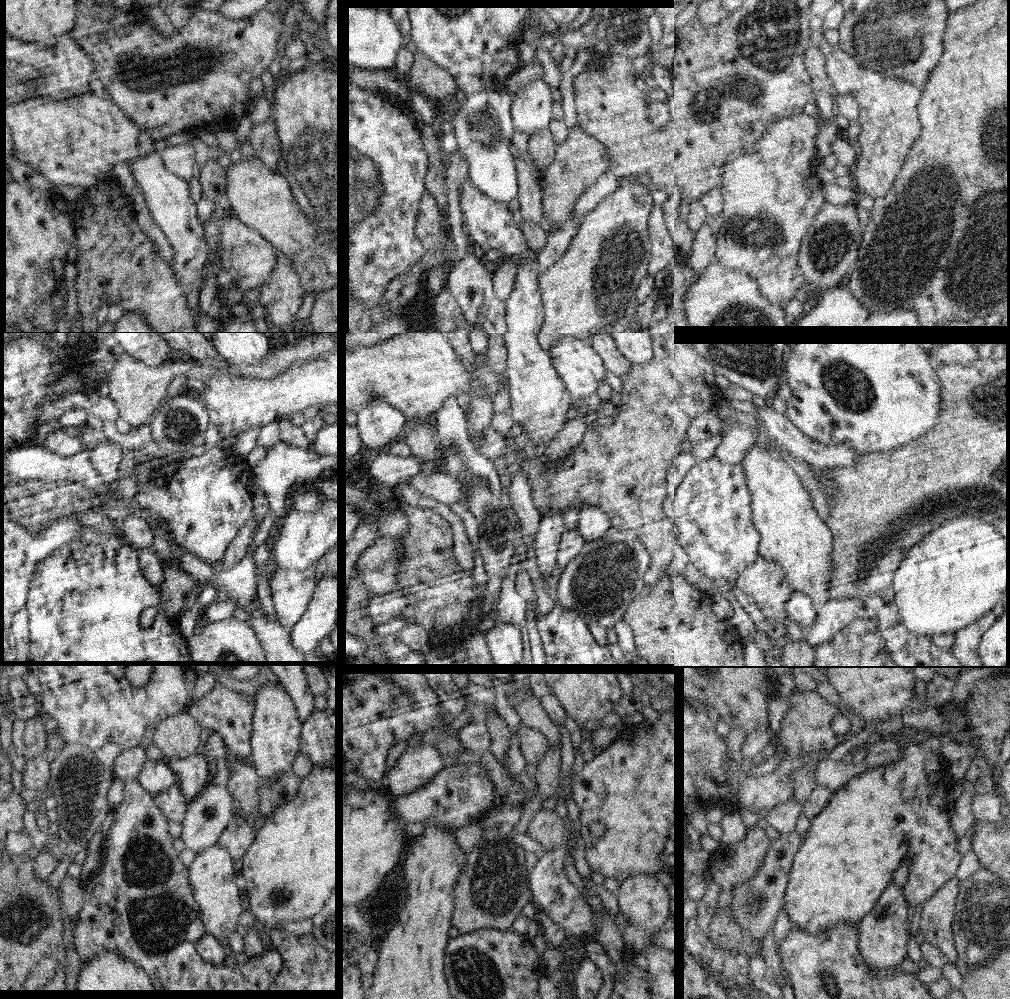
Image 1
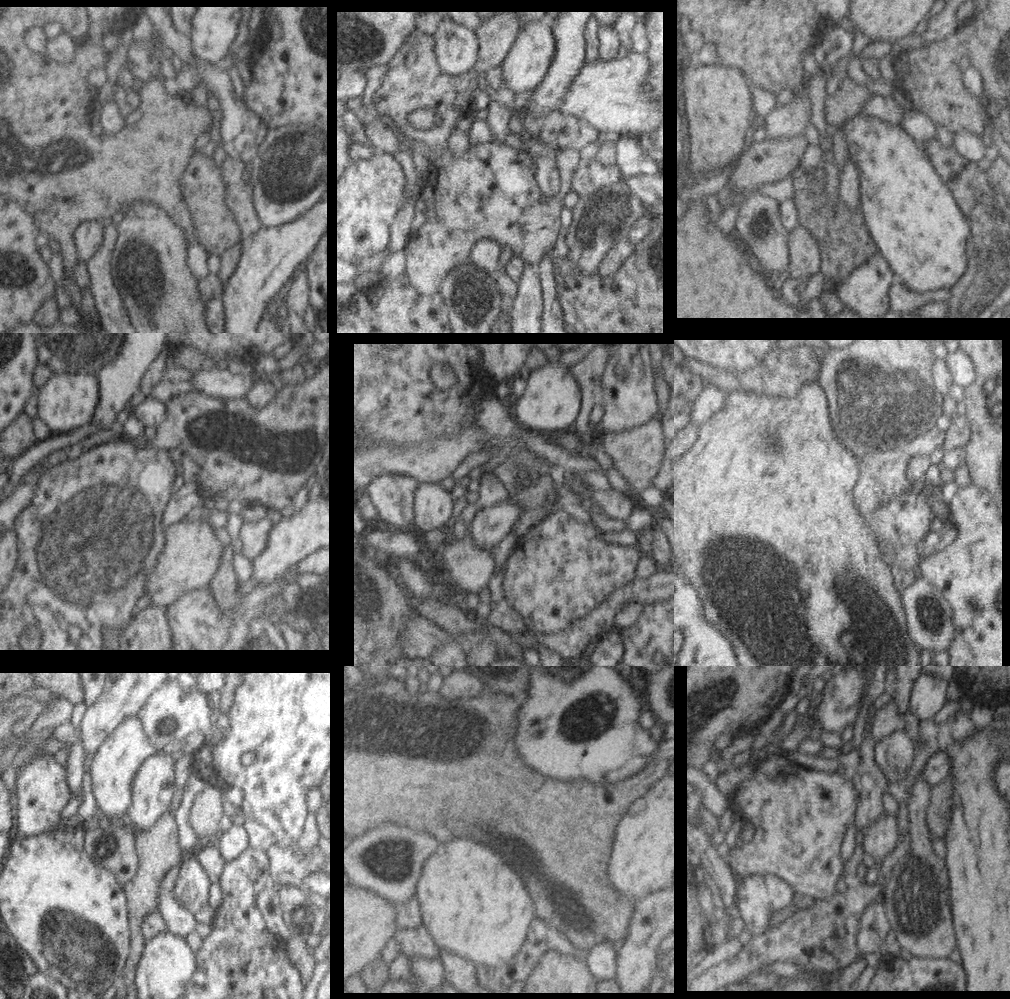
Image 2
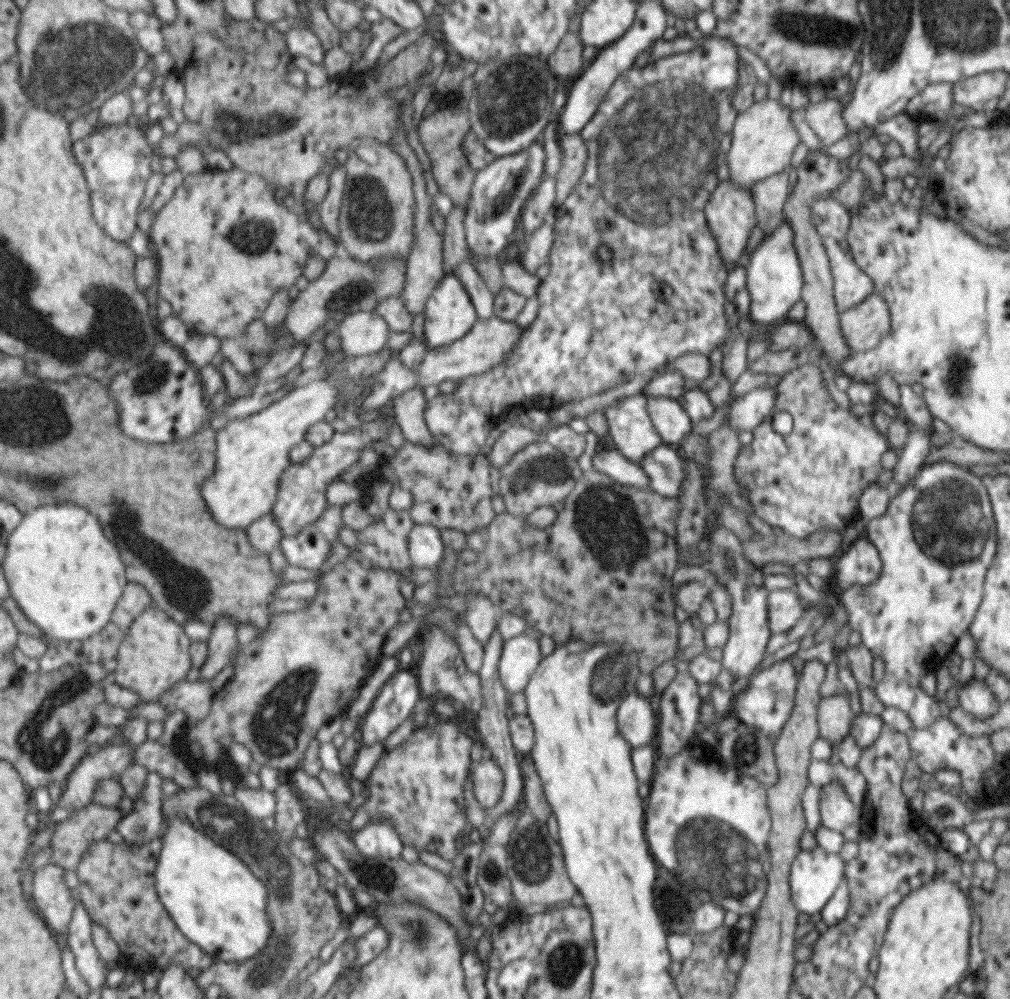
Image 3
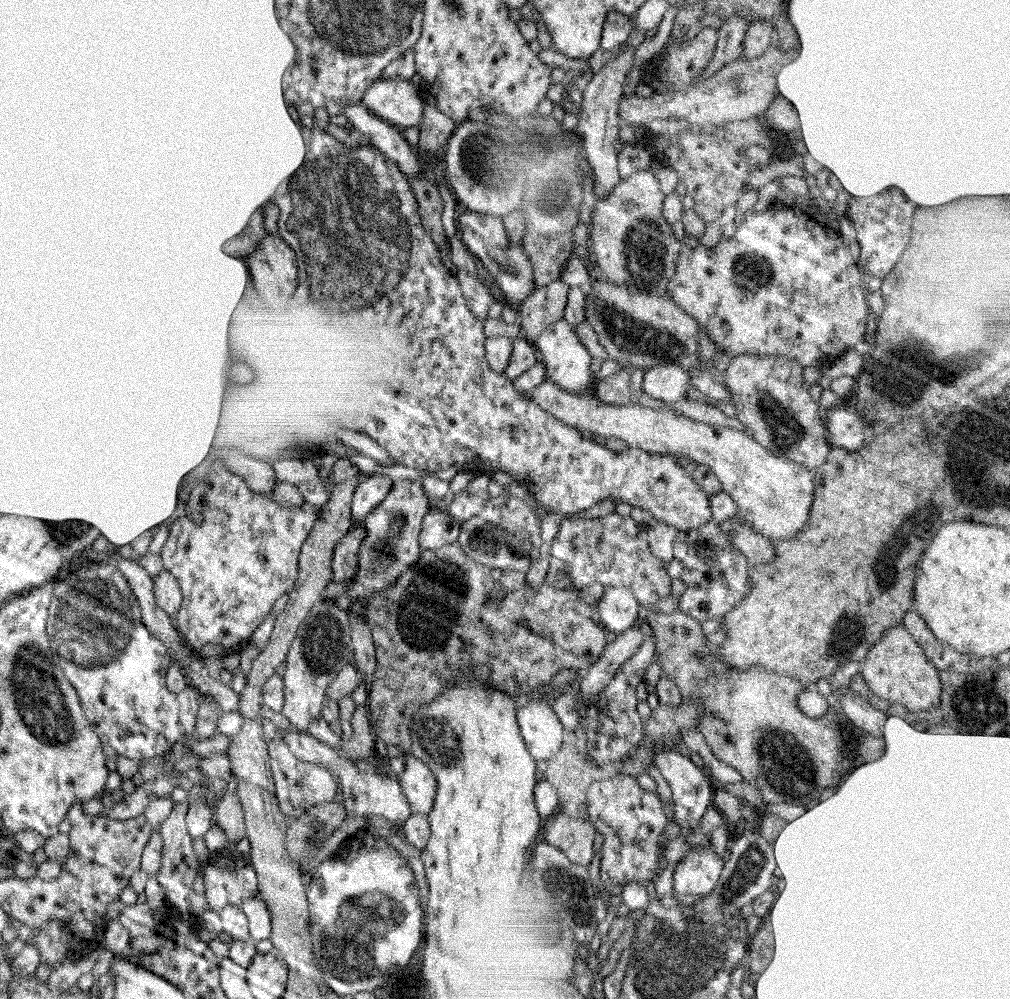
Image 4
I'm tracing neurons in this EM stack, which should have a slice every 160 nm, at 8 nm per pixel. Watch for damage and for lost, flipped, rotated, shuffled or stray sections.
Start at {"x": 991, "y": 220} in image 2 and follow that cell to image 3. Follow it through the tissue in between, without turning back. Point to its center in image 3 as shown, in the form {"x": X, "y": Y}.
{"x": 303, "y": 916}

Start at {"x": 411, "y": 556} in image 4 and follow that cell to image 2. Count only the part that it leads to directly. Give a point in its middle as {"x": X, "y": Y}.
{"x": 392, "y": 496}

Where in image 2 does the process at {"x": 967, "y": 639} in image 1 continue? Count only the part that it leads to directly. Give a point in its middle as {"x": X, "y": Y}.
{"x": 416, "y": 943}

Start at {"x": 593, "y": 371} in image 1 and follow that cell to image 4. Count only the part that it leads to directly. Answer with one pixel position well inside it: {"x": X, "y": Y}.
{"x": 568, "y": 364}

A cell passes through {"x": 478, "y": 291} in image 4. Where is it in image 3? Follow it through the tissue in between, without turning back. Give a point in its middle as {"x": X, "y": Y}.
{"x": 537, "y": 244}

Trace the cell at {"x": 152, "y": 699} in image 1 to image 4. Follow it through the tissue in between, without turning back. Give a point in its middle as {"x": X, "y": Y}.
{"x": 121, "y": 667}

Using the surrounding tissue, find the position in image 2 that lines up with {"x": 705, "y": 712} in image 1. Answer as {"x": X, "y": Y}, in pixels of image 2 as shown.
{"x": 724, "y": 730}

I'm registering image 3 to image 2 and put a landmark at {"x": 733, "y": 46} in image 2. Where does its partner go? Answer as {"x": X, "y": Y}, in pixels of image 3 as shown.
{"x": 2, "y": 736}

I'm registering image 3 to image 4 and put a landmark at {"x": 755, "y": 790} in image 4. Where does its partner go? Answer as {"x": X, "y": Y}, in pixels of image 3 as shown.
{"x": 311, "y": 748}

